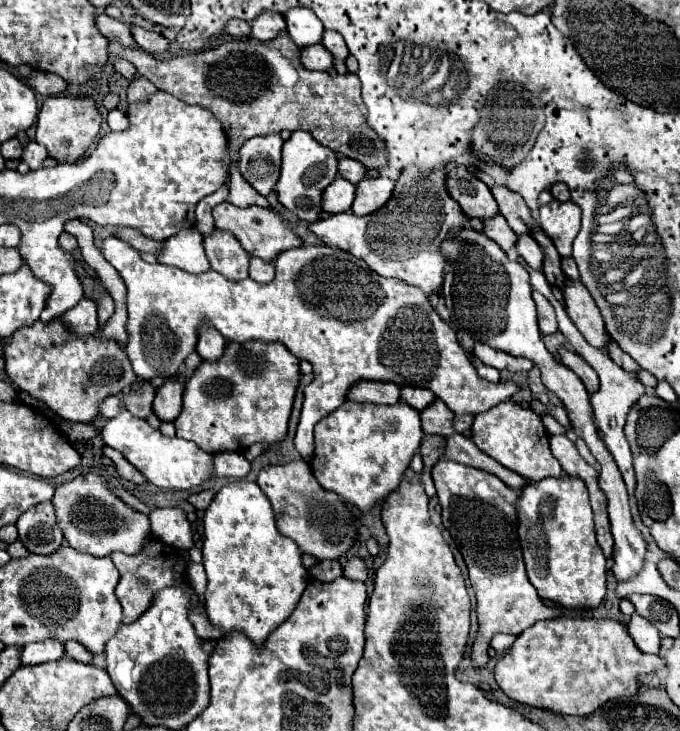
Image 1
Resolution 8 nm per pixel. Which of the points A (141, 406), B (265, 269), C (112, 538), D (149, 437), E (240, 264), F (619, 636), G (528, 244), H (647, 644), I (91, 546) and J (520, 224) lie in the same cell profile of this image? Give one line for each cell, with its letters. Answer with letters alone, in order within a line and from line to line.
A
B
C I
D
E
F
G
H
J

